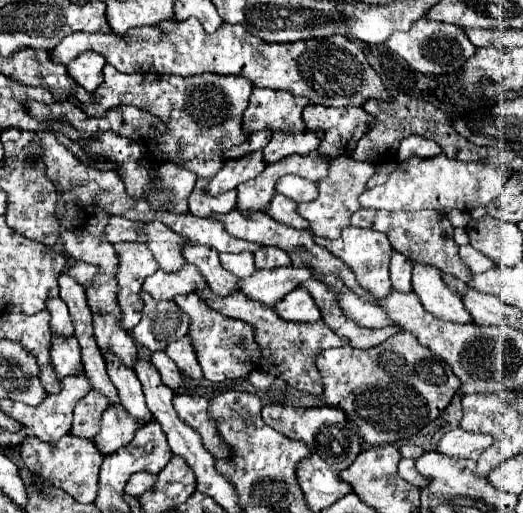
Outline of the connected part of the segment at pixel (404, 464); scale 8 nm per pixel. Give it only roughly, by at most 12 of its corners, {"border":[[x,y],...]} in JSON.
{"border":[[402,460],[398,470],[410,484],[430,486],[414,460]]}

